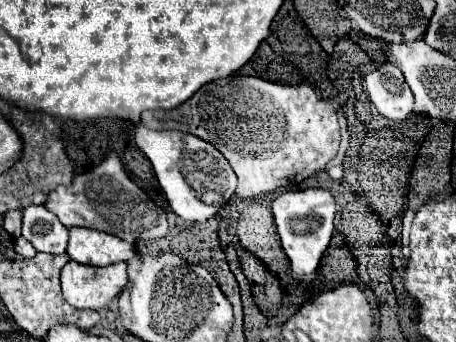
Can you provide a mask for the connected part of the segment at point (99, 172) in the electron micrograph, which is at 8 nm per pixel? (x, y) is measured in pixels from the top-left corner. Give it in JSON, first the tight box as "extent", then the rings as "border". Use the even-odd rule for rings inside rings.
{"extent":[45,154,169,244],"border":[[[111,154],[97,168],[77,174],[71,186],[57,186],[45,206],[63,222],[66,228],[95,228],[101,232],[109,232],[135,244],[137,240],[153,240],[163,238],[169,230],[167,216],[163,208],[159,208],[123,170],[123,164],[117,154]]]}

